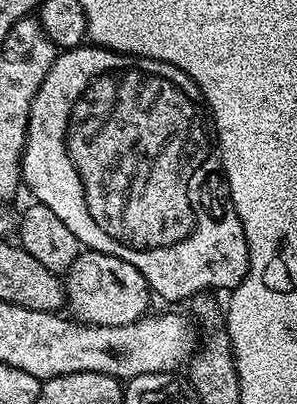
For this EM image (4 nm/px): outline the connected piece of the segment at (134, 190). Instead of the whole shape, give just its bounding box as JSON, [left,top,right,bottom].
[23,45,249,301]

